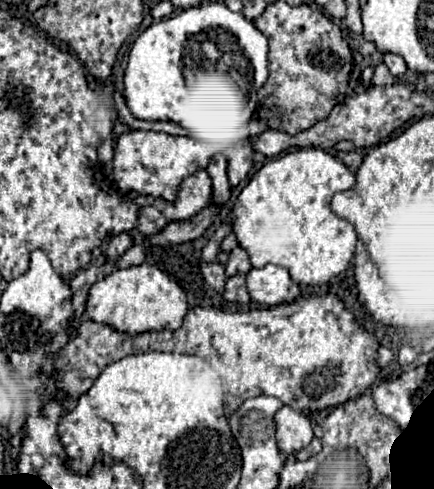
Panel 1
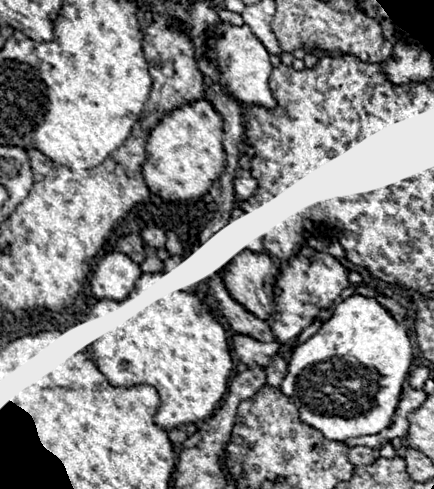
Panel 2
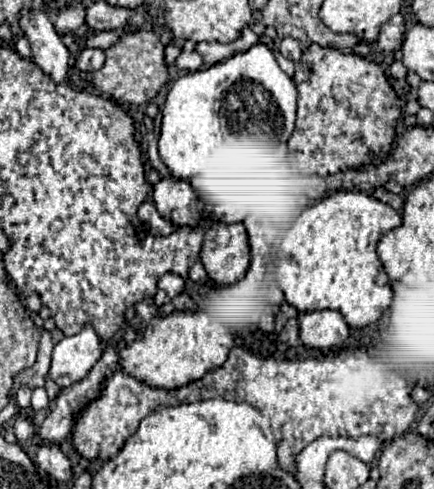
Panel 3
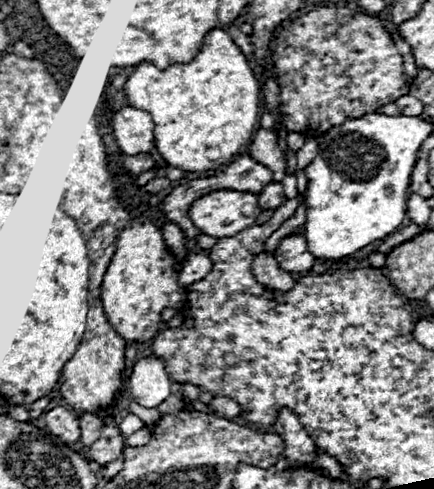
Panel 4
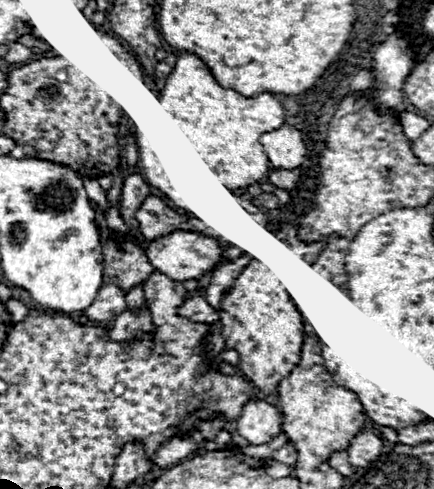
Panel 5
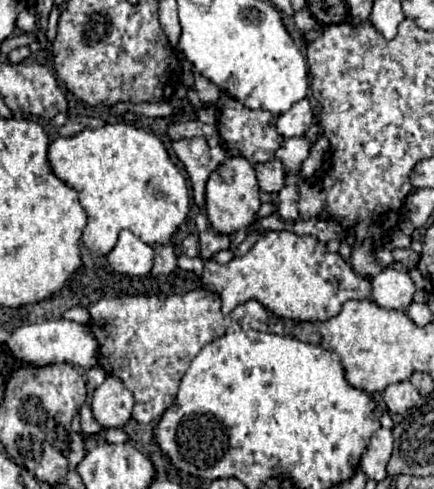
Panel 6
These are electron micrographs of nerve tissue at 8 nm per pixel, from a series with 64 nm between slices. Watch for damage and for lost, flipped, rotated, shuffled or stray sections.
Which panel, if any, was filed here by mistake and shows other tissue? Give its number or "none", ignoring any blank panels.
none

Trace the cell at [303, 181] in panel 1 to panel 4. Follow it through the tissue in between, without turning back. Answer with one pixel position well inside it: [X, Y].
[200, 111]

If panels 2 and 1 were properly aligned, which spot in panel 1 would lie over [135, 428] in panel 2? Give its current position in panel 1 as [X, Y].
[373, 195]

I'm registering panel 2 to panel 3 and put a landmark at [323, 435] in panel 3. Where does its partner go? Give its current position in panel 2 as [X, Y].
[27, 201]

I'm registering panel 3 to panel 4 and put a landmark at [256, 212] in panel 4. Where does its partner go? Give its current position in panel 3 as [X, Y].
[220, 226]

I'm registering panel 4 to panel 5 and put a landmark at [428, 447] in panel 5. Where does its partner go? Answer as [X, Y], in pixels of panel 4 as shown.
[0, 425]

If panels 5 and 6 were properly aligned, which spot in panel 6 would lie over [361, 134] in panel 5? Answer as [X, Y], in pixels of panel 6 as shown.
[111, 328]

